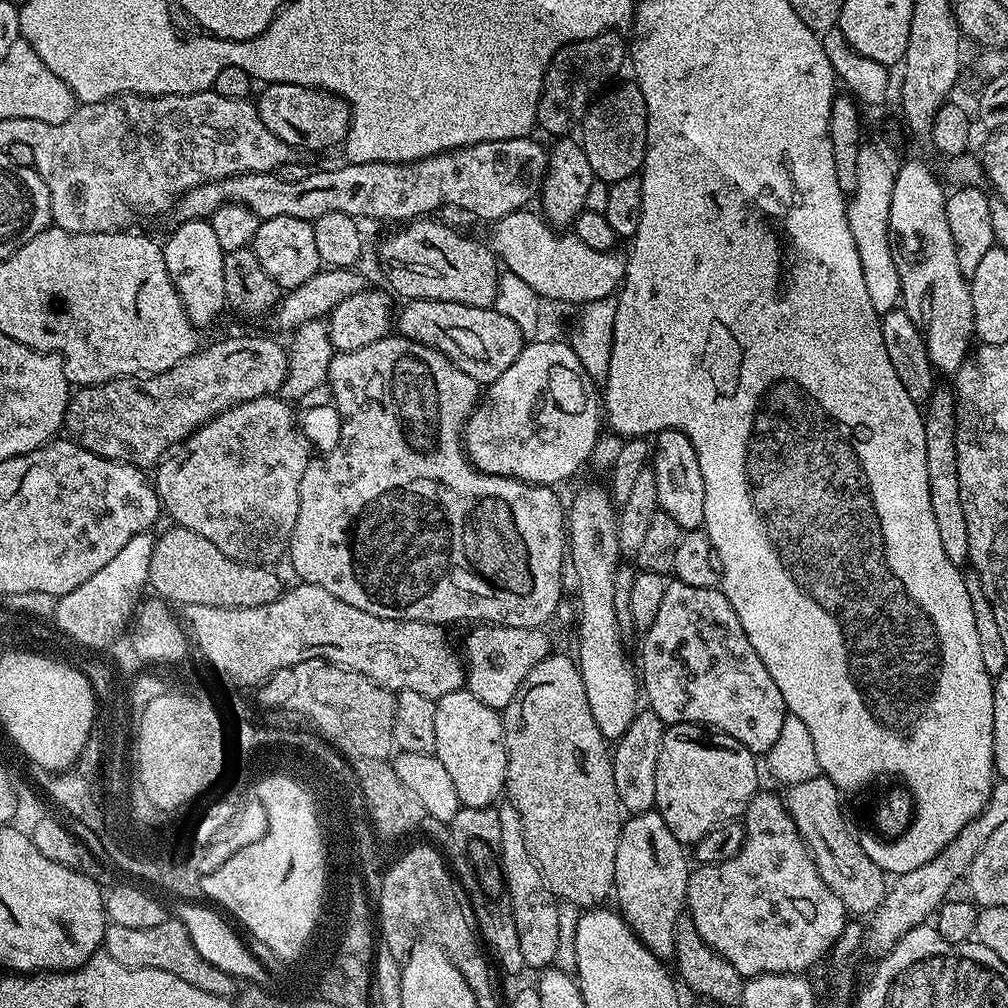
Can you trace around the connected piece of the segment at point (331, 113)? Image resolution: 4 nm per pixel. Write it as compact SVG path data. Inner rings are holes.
M269 84L263 89L260 100L255 101L262 122L266 122L266 130L282 142L286 142L294 150L309 148L316 152L319 148L332 148L343 145L348 137L348 127L352 121L352 109L342 97L334 92L326 92L323 88L307 88L301 84Z

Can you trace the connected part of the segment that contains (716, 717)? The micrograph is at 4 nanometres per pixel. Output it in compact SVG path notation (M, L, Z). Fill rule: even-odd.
M670 586L662 597L662 607L654 618L654 626L643 633L641 640L644 641L640 644L638 668L642 673L642 692L648 695L647 707L658 714L664 725L711 726L717 733L742 742L742 746L754 754L768 752L782 730L786 715L782 690L778 690L774 678L770 678L770 670L762 666L762 658L758 658L754 646L750 646L750 638L746 638L746 630L742 630L742 622L738 622L734 606L730 606L719 587Z

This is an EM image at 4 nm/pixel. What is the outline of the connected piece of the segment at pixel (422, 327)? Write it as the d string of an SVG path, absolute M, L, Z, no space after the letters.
M410 300L403 306L405 308L401 312L399 309L398 312L399 335L410 336L426 346L438 349L446 359L457 364L462 370L466 370L470 378L474 378L484 386L493 384L499 376L506 374L506 370L510 370L514 358L518 358L526 343L522 330L518 330L518 322L496 311L495 307L475 308L458 302L438 302L437 300Z

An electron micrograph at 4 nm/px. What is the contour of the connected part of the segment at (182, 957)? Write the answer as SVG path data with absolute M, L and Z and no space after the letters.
M169 918L158 922L158 926L146 926L145 928L112 924L104 931L102 948L116 962L122 962L122 966L145 968L146 970L166 970L166 974L174 974L182 978L182 982L190 982L190 986L195 986L197 990L206 990L206 994L231 997L237 991L238 984L232 975L226 973L225 970L218 969L217 966L198 954L198 949L192 943L189 931L177 918Z

